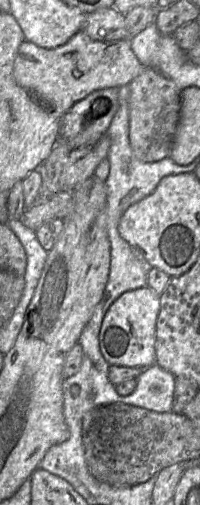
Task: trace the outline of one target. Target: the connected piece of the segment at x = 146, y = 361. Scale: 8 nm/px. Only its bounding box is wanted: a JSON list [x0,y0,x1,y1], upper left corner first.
[99,286,160,368]

